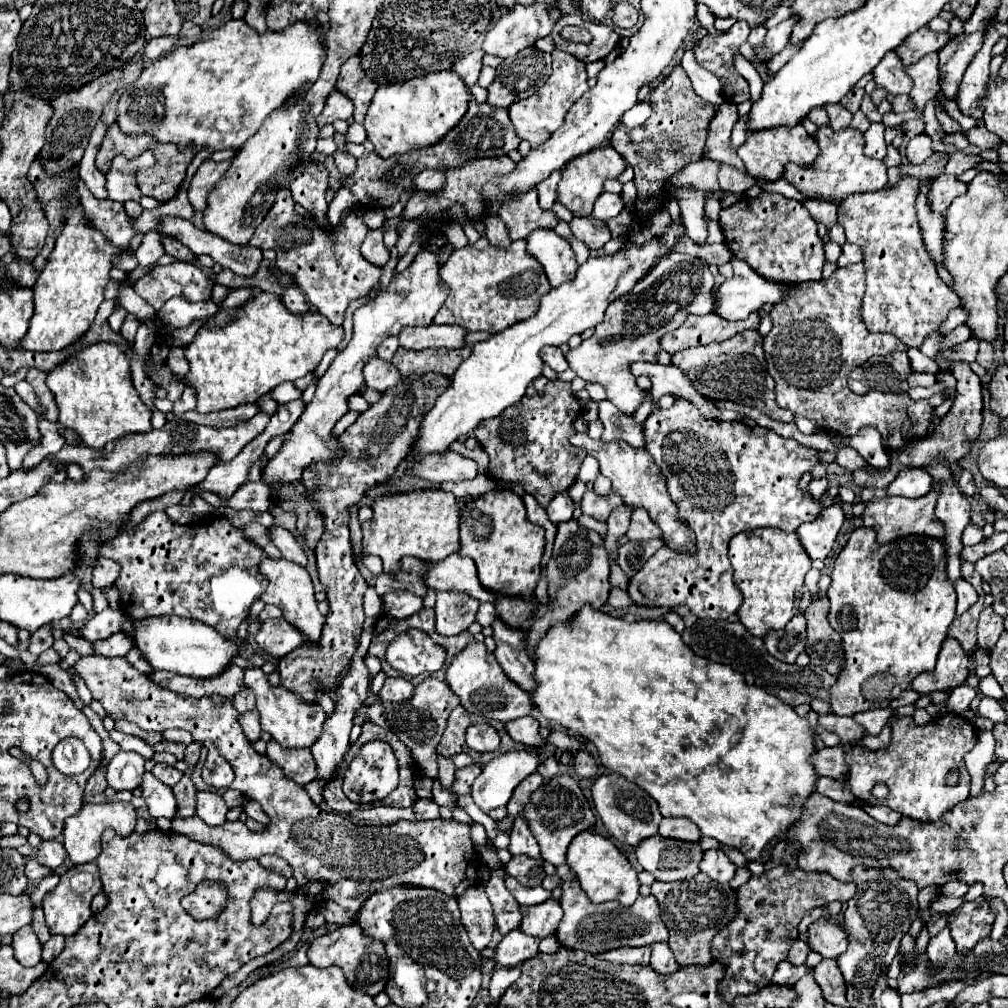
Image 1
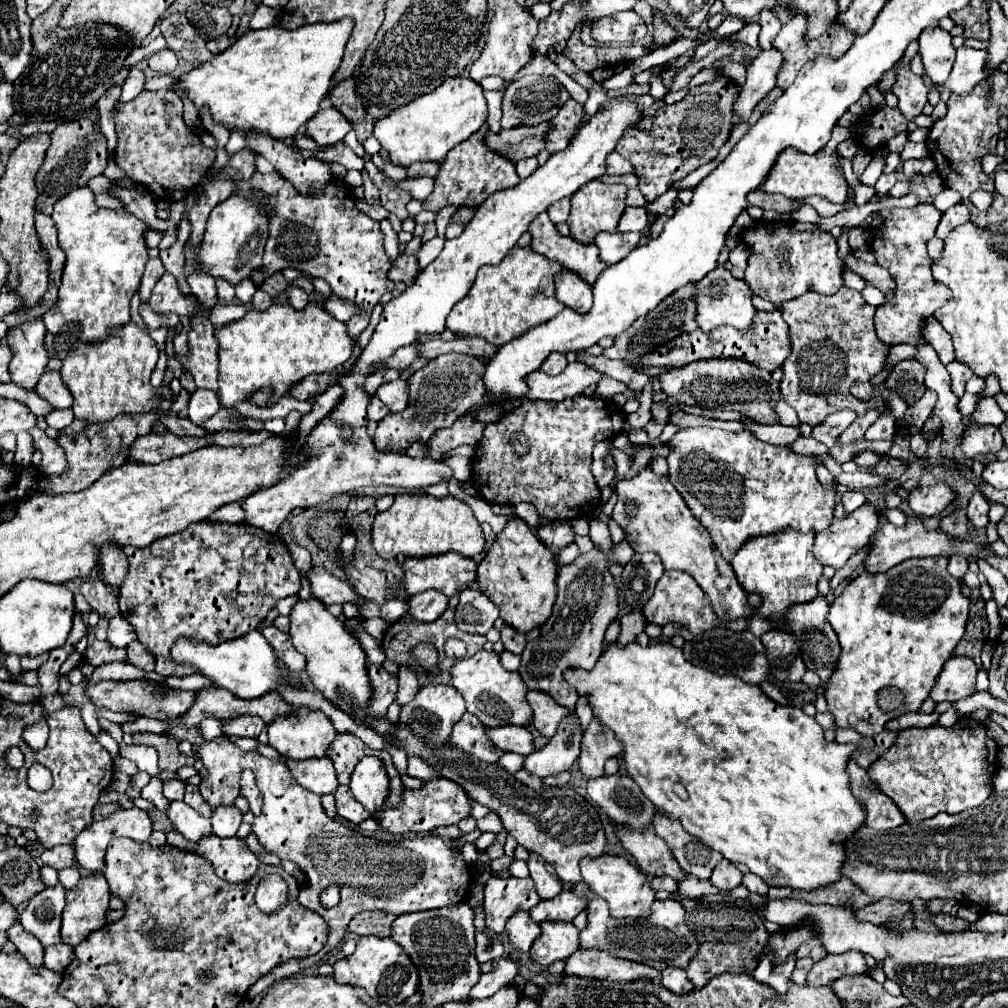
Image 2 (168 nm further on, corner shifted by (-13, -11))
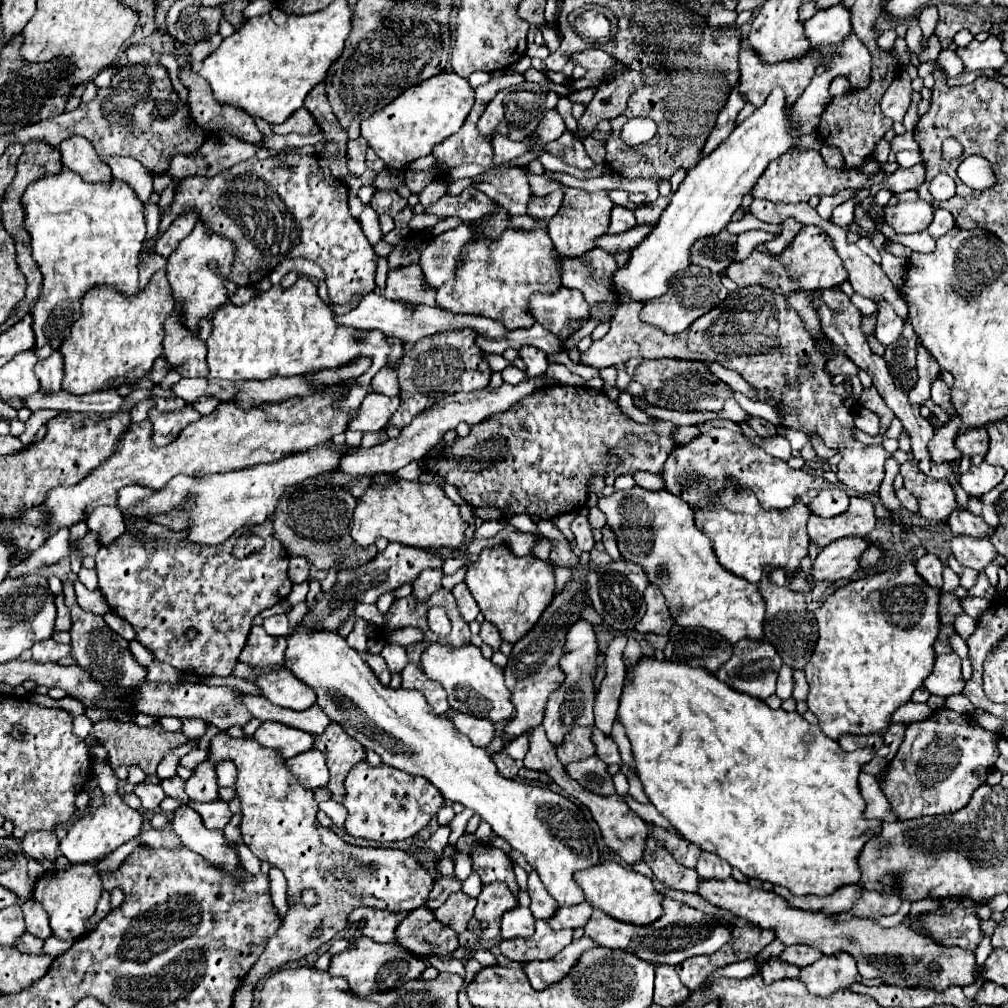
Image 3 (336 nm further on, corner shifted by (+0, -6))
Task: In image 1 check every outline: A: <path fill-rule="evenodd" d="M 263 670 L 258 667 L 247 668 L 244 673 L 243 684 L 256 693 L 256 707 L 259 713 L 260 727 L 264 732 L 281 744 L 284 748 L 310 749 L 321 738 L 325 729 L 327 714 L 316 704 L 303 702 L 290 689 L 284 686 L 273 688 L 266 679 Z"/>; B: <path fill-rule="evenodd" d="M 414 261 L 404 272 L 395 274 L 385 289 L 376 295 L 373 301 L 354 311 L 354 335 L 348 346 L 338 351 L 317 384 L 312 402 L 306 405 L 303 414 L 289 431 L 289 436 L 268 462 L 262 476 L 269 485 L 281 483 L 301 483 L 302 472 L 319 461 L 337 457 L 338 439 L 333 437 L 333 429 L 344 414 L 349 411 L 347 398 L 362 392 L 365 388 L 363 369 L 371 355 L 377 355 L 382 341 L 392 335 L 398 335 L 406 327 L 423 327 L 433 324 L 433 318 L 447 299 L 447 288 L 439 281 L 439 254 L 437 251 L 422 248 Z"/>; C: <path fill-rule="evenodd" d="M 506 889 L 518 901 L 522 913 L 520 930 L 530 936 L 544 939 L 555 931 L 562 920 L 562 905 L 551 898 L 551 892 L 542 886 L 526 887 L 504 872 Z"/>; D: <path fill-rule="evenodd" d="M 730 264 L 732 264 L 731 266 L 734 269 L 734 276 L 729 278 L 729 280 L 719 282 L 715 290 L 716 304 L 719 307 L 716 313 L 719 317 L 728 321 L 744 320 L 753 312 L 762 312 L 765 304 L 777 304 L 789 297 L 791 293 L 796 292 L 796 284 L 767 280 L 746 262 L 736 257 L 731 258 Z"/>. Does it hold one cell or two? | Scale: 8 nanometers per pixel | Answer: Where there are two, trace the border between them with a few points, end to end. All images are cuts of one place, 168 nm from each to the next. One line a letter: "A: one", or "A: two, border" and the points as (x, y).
A: one
B: one
C: two, border (550, 898), (548, 897), (536, 904), (519, 905)
D: one

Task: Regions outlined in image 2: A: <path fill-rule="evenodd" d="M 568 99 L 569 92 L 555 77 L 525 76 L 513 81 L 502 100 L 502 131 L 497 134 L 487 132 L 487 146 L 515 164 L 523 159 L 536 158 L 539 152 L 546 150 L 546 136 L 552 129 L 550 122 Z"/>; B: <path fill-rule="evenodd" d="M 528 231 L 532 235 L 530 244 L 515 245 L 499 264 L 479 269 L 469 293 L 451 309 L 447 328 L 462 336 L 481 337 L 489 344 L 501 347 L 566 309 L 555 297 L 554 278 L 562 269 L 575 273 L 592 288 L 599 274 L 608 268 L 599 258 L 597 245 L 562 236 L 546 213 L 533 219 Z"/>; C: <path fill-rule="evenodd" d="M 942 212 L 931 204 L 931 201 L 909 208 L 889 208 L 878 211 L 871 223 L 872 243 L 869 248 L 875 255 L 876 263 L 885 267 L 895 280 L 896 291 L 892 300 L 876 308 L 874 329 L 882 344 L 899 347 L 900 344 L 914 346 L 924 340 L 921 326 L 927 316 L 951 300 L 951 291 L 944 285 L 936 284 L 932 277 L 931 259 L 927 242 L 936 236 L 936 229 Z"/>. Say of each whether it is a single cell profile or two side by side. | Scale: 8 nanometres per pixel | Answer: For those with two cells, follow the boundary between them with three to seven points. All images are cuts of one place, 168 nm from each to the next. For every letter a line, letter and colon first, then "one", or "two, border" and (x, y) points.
A: two, border (549, 122), (544, 121), (533, 126), (522, 125), (502, 129)
B: two, border (530, 244), (536, 252), (543, 254), (548, 259), (555, 260), (563, 268)
C: one

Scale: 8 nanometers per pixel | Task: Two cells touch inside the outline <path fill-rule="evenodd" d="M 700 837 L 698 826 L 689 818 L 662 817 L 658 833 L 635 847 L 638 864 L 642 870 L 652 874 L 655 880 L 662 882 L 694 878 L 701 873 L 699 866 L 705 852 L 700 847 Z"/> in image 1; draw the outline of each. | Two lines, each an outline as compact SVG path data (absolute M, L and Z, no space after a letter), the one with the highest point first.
M662 817L658 829L664 838L677 838L686 841L700 841L701 832L694 822L683 817Z
M660 833L647 838L635 847L638 864L662 882L690 879L700 874L700 861L704 850L700 841L664 838Z

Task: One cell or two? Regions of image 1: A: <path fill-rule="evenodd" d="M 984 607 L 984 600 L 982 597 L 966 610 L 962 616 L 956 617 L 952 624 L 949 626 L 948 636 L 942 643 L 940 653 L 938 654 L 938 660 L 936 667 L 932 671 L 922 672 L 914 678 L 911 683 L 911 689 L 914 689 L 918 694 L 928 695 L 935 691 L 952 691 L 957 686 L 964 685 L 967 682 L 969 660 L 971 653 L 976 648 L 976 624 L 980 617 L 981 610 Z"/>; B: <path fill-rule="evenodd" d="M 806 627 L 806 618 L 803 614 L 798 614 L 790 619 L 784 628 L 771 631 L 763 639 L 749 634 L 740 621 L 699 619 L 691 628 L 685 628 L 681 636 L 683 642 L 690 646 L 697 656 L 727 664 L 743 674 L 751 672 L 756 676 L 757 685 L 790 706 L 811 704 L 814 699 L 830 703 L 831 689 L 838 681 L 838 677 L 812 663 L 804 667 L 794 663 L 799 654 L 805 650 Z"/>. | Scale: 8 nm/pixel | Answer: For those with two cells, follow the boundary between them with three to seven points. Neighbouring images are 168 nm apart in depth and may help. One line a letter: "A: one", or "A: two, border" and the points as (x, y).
A: two, border (948, 635), (954, 637), (968, 655)
B: two, border (764, 639), (765, 648), (774, 657), (781, 661), (793, 663)

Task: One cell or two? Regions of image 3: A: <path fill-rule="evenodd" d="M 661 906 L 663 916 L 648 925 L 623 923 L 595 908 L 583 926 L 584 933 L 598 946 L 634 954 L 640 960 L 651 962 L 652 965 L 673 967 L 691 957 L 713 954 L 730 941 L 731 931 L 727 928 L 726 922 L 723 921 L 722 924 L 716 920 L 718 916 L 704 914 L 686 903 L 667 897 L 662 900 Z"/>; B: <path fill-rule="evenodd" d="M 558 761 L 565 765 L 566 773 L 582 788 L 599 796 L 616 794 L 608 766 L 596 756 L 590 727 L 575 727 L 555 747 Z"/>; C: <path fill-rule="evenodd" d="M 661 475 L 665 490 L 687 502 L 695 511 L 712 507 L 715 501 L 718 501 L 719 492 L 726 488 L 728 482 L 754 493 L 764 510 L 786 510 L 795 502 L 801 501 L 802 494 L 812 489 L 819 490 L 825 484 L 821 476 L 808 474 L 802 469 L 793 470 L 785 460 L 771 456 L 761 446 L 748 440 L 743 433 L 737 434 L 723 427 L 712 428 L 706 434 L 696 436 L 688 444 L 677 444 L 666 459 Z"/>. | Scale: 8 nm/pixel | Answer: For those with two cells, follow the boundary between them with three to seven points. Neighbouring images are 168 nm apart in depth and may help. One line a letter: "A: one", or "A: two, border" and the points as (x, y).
A: one
B: two, border (595, 755), (590, 755), (565, 765)
C: one

